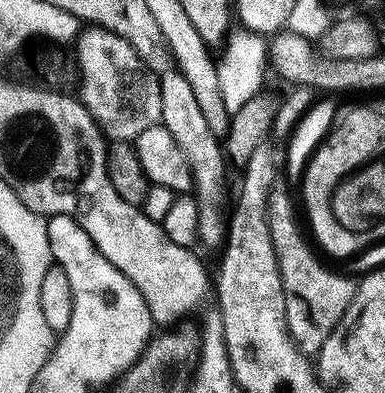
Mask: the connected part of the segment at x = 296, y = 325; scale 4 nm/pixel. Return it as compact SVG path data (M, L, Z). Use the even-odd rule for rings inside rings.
M276 187L271 191L271 198L267 204L267 218L285 291L287 331L300 353L318 354L325 339L329 339L333 327L337 327L341 315L345 315L355 294L356 282L350 276L342 277L341 274L326 269L315 258L314 251L307 246L307 241L299 230L299 221L295 218L295 205L282 187Z

